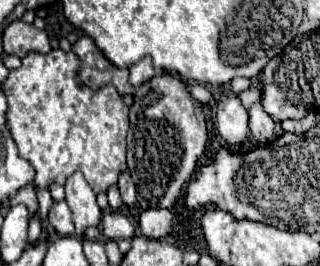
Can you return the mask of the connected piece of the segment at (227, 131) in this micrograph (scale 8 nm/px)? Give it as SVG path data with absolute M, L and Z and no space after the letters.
M220 92L216 126L218 134L228 144L240 144L248 140L248 112L242 106L238 94Z

